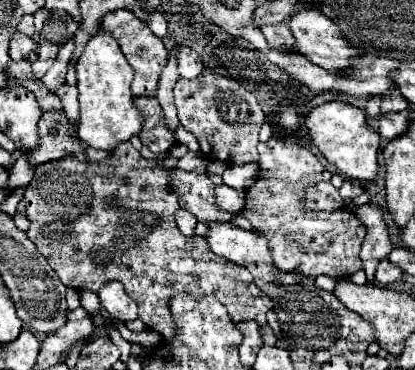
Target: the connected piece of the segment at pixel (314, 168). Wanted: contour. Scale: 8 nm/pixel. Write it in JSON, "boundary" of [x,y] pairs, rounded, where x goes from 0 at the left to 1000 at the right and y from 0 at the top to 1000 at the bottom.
{"boundary":[[[655,368],[641,384],[622,384],[622,481],[593,514],[583,584],[636,632],[651,665],[655,708],[680,735],[723,735],[761,751],[771,741],[814,751],[848,746],[872,730],[867,665],[882,622],[858,578],[839,562],[805,573],[747,573],[733,562],[737,508],[776,489],[781,454],[771,427],[733,395],[718,395],[704,373]]]}

